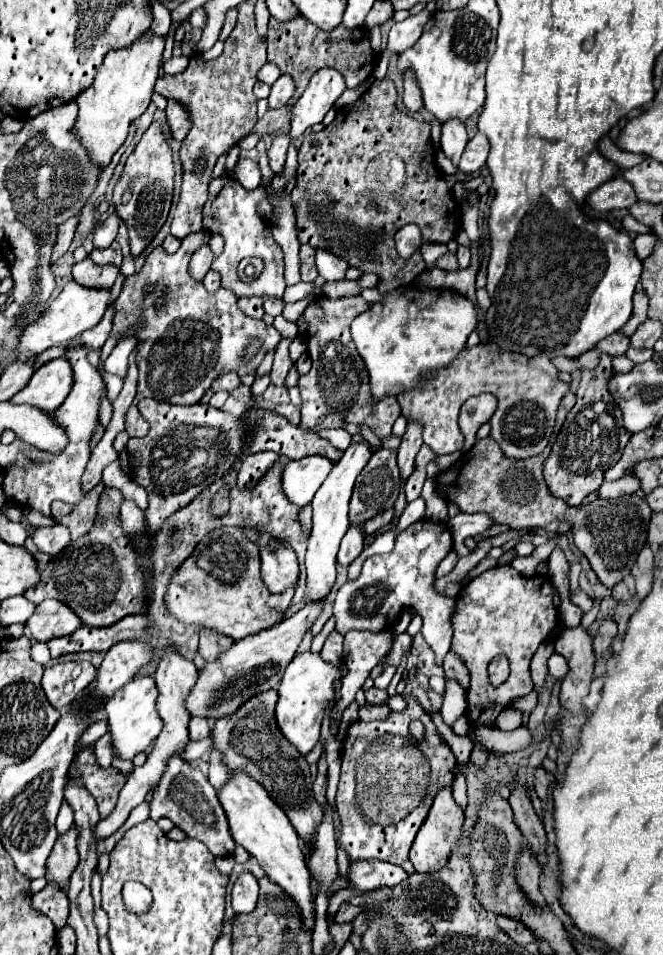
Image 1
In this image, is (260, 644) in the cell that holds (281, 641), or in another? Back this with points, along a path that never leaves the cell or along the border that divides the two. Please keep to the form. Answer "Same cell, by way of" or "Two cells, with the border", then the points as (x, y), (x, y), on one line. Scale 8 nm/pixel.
Same cell, by way of (270, 647)

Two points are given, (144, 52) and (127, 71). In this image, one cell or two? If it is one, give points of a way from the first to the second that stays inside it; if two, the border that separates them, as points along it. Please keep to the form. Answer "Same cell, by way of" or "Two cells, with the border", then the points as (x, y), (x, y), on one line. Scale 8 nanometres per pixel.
Same cell, by way of (137, 62)

